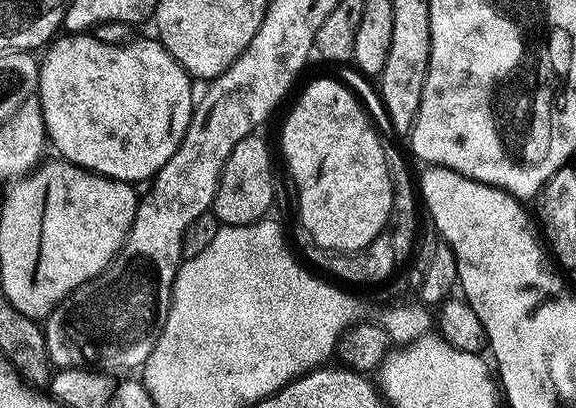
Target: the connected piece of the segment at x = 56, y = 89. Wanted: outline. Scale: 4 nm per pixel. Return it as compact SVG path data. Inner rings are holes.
M94 35L56 36L46 46L45 52L47 54L41 57L37 96L41 103L41 111L45 119L47 140L50 148L55 148L59 152L56 154L62 160L79 165L82 169L100 173L103 177L112 177L118 181L126 181L128 183L140 183L139 181L147 183L154 178L155 174L161 171L161 167L165 167L165 163L169 163L173 151L177 151L177 147L189 127L189 119L191 118L191 110L193 108L193 96L191 97L191 84L193 84L193 81L186 71L175 62L173 55L169 55L169 51L158 39L151 39L151 41L135 40L128 39L121 45L110 45L109 43L101 43Z

